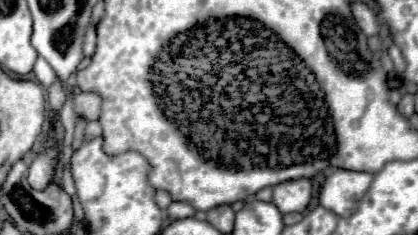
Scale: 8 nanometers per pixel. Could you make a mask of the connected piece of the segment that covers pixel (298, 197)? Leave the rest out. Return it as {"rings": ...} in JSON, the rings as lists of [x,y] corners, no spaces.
{"rings":[[[302,178],[302,180],[292,180],[292,182],[282,182],[272,188],[274,198],[272,202],[278,206],[282,214],[288,212],[302,212],[312,196],[312,182]]]}

